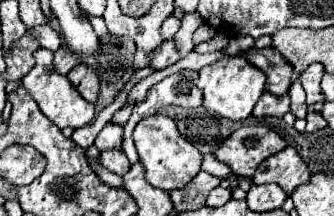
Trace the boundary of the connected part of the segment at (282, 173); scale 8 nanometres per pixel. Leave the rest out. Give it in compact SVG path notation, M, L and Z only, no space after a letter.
M285 147L283 151L267 157L253 173L253 183L261 185L261 183L279 183L283 187L283 191L287 191L287 195L307 183L307 179L311 177L305 161L299 157L299 153L295 151L295 147Z

